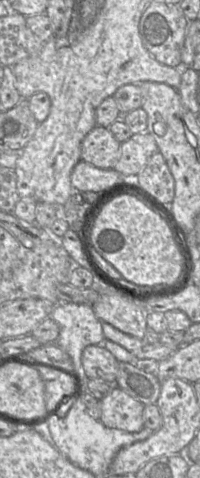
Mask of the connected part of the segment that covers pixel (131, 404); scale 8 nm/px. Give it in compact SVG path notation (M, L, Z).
M114 386L110 393L101 399L99 421L109 428L139 432L144 428L142 417L144 406L125 391Z

